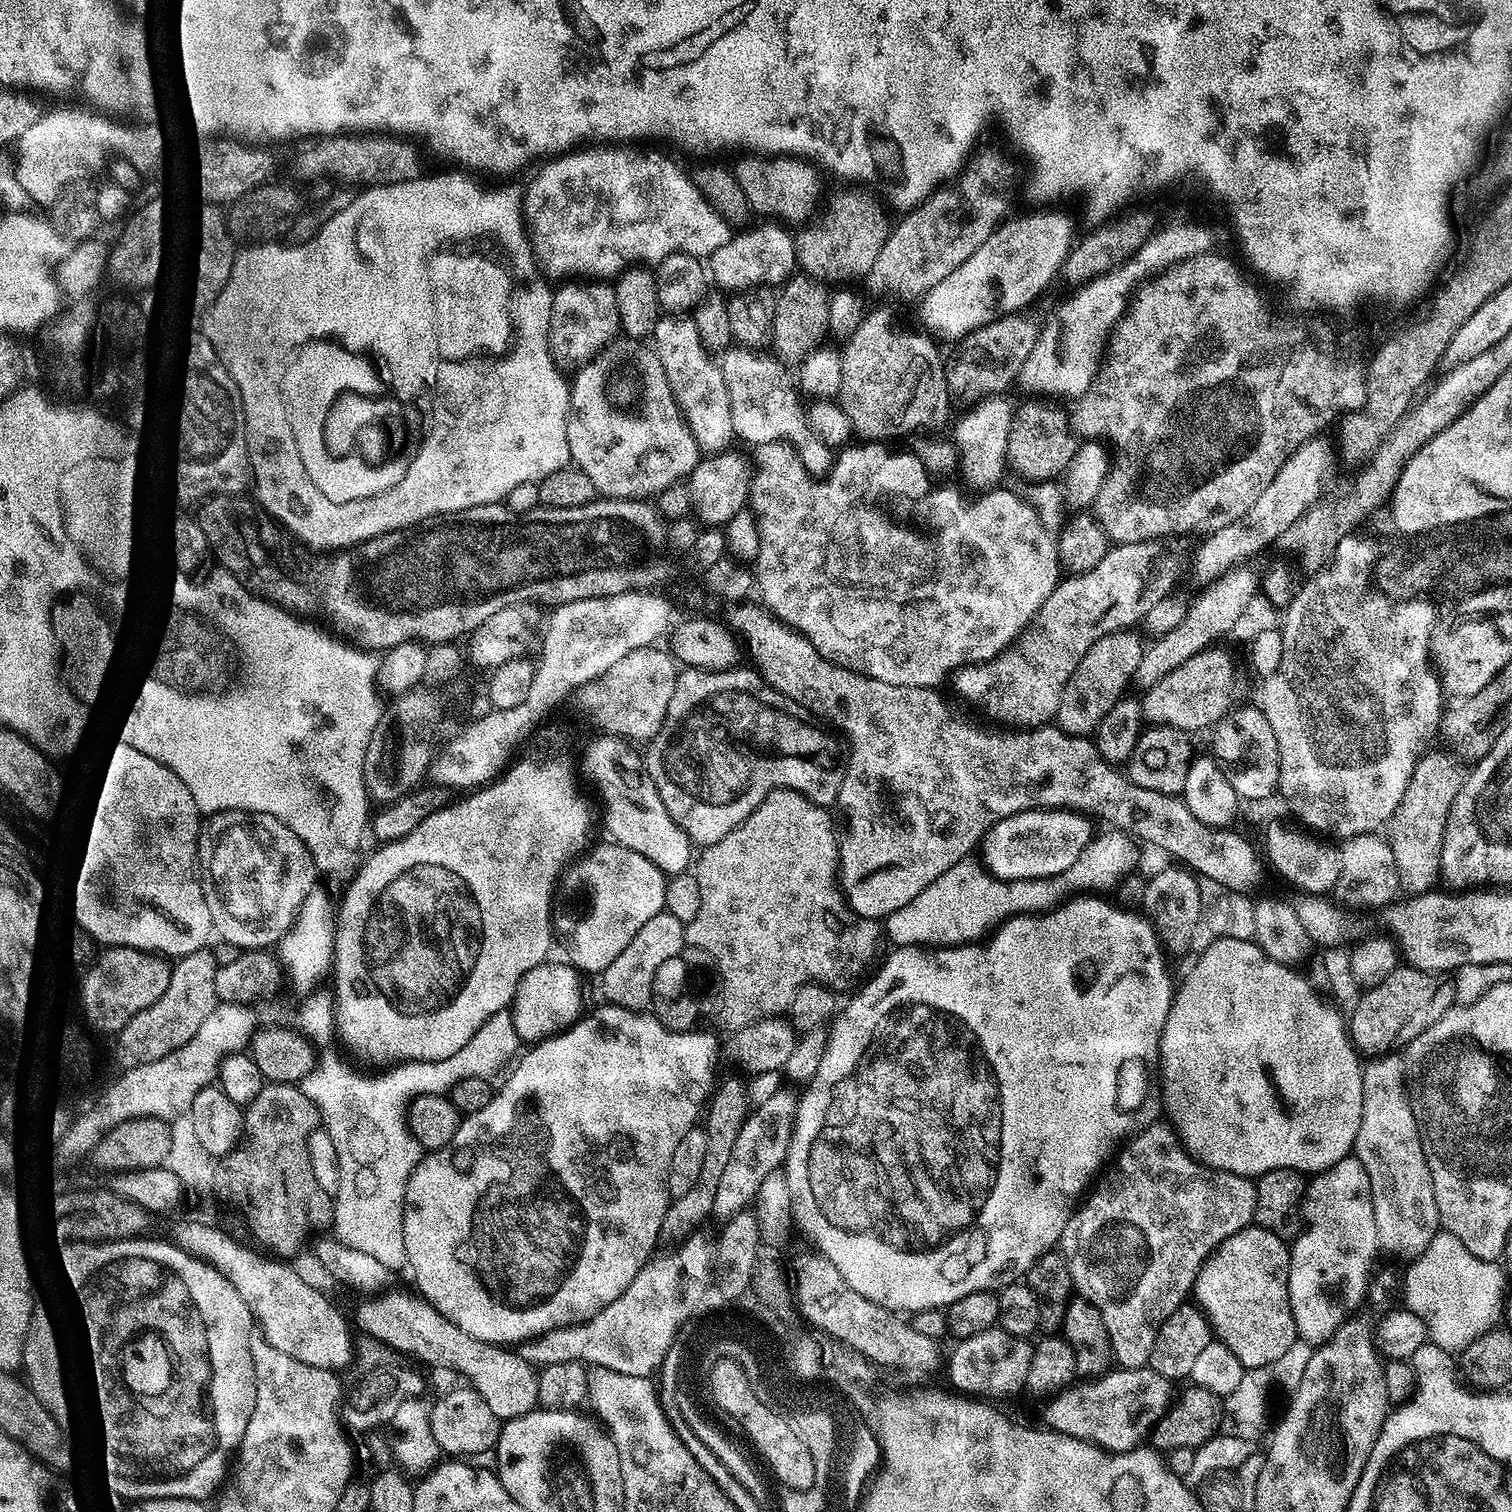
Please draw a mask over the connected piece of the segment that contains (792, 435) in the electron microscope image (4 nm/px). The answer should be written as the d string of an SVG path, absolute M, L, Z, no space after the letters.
M729 346L725 347L723 349L722 354L724 354L724 357L719 357L718 363L722 367L723 372L726 374L727 378L727 384L730 392L730 398L731 398L731 408L733 412L733 420L735 422L735 425L742 431L742 429L752 432L760 437L761 439L764 439L765 441L768 442L785 442L787 444L791 444L791 446L796 449L796 451L799 454L799 458L801 462L806 466L807 470L809 473L811 473L812 476L815 476L817 478L822 478L826 476L829 472L832 470L832 465L835 464L835 451L829 447L829 445L822 441L822 438L819 438L818 434L816 431L813 430L813 426L810 425L809 423L809 418L808 418L808 412L807 412L807 407L805 406L804 402L801 402L800 400L800 390L799 387L797 386L797 383L795 382L793 373L792 376L788 372L787 368L789 368L782 360L778 359L775 355L769 354L767 356L766 353L760 352L764 350L757 350L755 347L752 346Z

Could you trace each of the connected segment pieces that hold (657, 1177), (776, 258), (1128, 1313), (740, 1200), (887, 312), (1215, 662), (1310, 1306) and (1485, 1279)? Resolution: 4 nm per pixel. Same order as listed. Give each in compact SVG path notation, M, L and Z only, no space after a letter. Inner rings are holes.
M619 1006L607 1007L597 1012L589 1011L571 1028L541 1039L541 1044L533 1052L525 1051L524 1061L522 1056L511 1069L512 1077L505 1082L504 1089L483 1108L481 1116L484 1117L472 1132L472 1141L454 1149L433 1170L432 1177L420 1192L420 1209L416 1212L419 1291L447 1320L488 1344L519 1346L555 1328L580 1324L614 1302L614 1298L621 1296L626 1286L634 1282L634 1274L638 1274L638 1270L652 1259L658 1248L656 1240L661 1239L660 1227L670 1203L670 1158L674 1158L674 1149L678 1142L682 1142L683 1136L697 1127L702 1109L717 1083L716 1059L720 1056L720 1044L710 1033L701 1030L672 1032L655 1015L632 1012Z
M772 223L776 224L760 224L757 228L746 229L745 232L737 231L726 242L726 246L718 246L718 250L712 252L710 257L710 276L715 283L717 280L721 284L717 284L721 289L745 290L759 285L780 286L797 271L796 242L793 233L791 231L788 233L783 228L785 227L783 223Z
M1164 1122L1149 1124L1143 1131L1135 1133L1119 1149L1113 1162L1099 1177L1099 1180L1093 1185L1083 1202L1068 1217L1066 1226L1063 1227L1063 1232L1060 1235L1058 1251L1064 1257L1066 1266L1070 1270L1073 1289L1079 1296L1089 1300L1098 1310L1098 1314L1102 1314L1102 1322L1106 1326L1108 1342L1112 1347L1113 1361L1122 1368L1142 1368L1148 1363L1156 1332L1162 1326L1162 1322L1166 1322L1166 1318L1170 1318L1170 1314L1174 1314L1174 1310L1178 1310L1178 1306L1189 1299L1196 1283L1196 1275L1200 1273L1200 1267L1204 1264L1204 1259L1226 1238L1238 1234L1243 1228L1249 1227L1253 1223L1252 1215L1256 1205L1256 1185L1249 1177L1231 1176L1228 1171L1217 1171L1197 1163L1181 1147L1173 1129Z
M780 1088L766 1097L762 1104L749 1113L742 1131L730 1152L730 1159L721 1181L718 1184L718 1194L715 1195L713 1215L719 1221L728 1220L734 1214L743 1211L752 1198L759 1195L768 1174L783 1168L784 1160L790 1150L790 1138L796 1121L797 1093L788 1088Z
M880 306L865 313L843 345L842 386L838 393L838 402L846 410L853 429L861 437L878 442L892 442L895 436L907 437L921 430L936 430L948 416L948 398L950 392L945 387L942 372L938 364L936 343L927 333L916 332L908 328L895 326L896 316L892 309Z
M1213 646L1203 652L1186 658L1180 666L1161 676L1151 688L1143 693L1142 716L1149 725L1211 729L1225 719L1224 711L1232 704L1232 691L1236 688L1236 668L1232 660L1220 649Z
M1349 1154L1349 1156L1342 1158L1334 1166L1330 1166L1326 1171L1315 1173L1307 1181L1304 1189L1302 1220L1304 1223L1302 1231L1290 1244L1290 1255L1288 1258L1288 1297L1290 1298L1290 1310L1294 1314L1294 1326L1296 1327L1297 1337L1305 1340L1308 1344L1319 1346L1327 1342L1344 1325L1345 1320L1349 1319L1359 1309L1356 1307L1359 1306L1363 1298L1365 1300L1370 1290L1370 1276L1368 1280L1368 1274L1372 1270L1372 1259L1375 1258L1376 1252L1378 1253L1376 1227L1374 1226L1374 1214L1372 1213L1372 1199L1370 1198L1370 1184L1366 1178L1364 1167L1356 1160L1355 1155Z
M1437 1234L1426 1246L1421 1256L1411 1261L1408 1273L1404 1276L1403 1303L1424 1323L1426 1336L1431 1343L1456 1354L1463 1350L1474 1338L1486 1334L1491 1328L1497 1327L1502 1320L1502 1303L1506 1296L1504 1290L1505 1269L1491 1260L1480 1260L1458 1238Z

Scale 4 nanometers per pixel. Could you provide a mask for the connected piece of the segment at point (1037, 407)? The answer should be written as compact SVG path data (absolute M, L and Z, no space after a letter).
M1028 398L1024 405L1015 409L1009 428L1007 467L1030 482L1051 481L1059 477L1075 456L1078 447L1065 409L1055 408L1055 403L1044 398Z

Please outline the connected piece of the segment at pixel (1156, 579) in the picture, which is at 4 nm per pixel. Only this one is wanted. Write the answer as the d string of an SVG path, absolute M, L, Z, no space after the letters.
M1154 540L1117 544L1109 547L1105 556L1090 570L1065 575L1006 651L999 652L993 660L987 660L984 664L967 664L956 670L950 680L953 690L997 725L1012 730L1047 725L1055 717L1062 690L1086 650L1090 650L1090 646L1094 646L1094 642L1106 634L1139 625L1146 612L1169 591L1170 585L1163 570L1156 568L1156 564L1164 560L1164 547L1163 543Z

